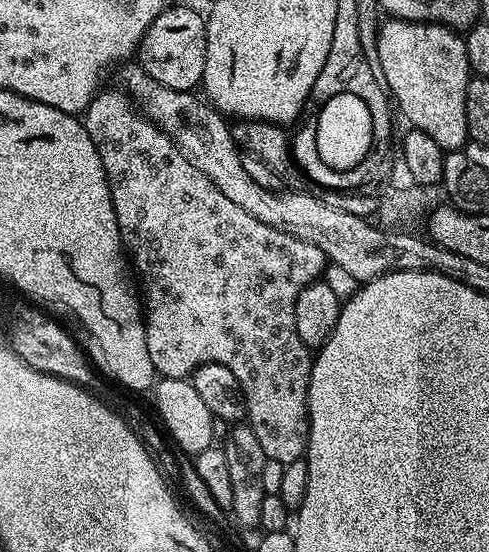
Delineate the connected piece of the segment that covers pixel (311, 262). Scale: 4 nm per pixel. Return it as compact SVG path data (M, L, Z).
M101 89L92 97L92 102L87 110L82 115L82 121L86 132L90 136L92 143L96 145L96 151L100 154L100 159L104 165L104 171L108 177L108 189L112 192L112 207L116 213L116 223L120 229L120 241L127 253L130 255L131 265L134 267L135 273L138 275L139 285L142 287L142 306L146 311L144 314L144 331L146 332L146 352L150 352L150 360L154 364L157 375L160 378L188 378L202 364L213 362L214 364L226 364L226 368L230 368L230 372L234 372L234 376L238 379L238 384L244 393L244 408L246 411L247 425L251 426L254 436L258 436L258 444L262 444L262 452L270 460L278 460L280 462L293 462L299 458L304 458L308 449L308 385L310 384L310 372L312 371L313 355L310 353L309 347L302 344L302 340L298 336L298 328L294 328L294 300L298 300L298 292L302 292L302 288L306 288L306 284L317 281L323 275L326 269L326 259L322 248L318 248L314 244L306 244L306 240L298 240L298 236L290 236L286 232L278 232L278 228L270 228L270 224L262 224L262 220L254 220L254 216L250 216L250 212L246 212L243 208L238 208L238 204L233 204L232 201L226 200L226 196L222 196L222 192L218 192L218 188L212 181L201 172L195 162L180 151L180 147L156 125L155 122L149 120L137 107L134 105L131 98L123 89L107 90Z

